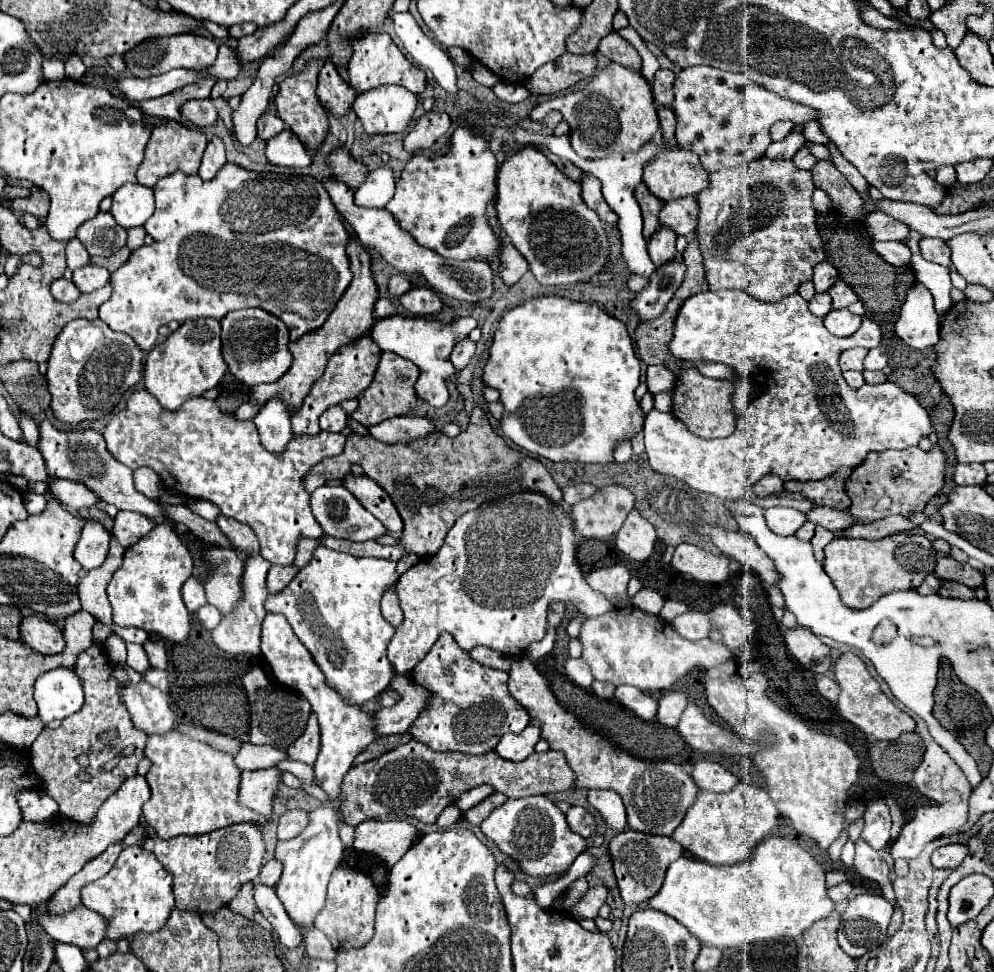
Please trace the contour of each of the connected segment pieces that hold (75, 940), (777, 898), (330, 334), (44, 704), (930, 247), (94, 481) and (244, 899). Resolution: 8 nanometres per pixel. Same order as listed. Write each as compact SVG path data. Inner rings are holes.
M44 905L39 908L39 921L57 942L75 944L81 950L87 950L97 948L99 942L107 936L109 922L85 906L79 906L77 910L63 915L46 915L43 914L44 910Z
M779 836L765 838L761 844L757 844L753 854L737 866L715 866L699 858L687 858L687 856L677 858L667 868L659 892L651 896L645 904L653 910L673 916L703 944L717 948L743 946L781 936L799 938L811 924L815 924L821 918L827 918L829 912L833 912L833 902L827 896L823 866L797 842Z
M351 236L349 242L347 242L347 256L349 256L349 262L351 262L353 280L351 280L349 288L345 290L345 294L341 296L341 300L337 302L335 310L329 314L329 318L325 320L325 324L321 328L317 328L315 332L309 332L305 338L289 344L289 350L293 354L293 366L289 368L289 372L273 384L253 386L251 388L251 400L257 400L259 404L263 404L265 398L279 396L291 406L291 412L297 410L301 406L303 398L309 394L315 380L319 380L323 376L325 364L331 358L331 354L335 350L339 350L341 346L345 346L345 344L353 342L355 338L361 338L363 334L369 332L369 328L375 320L373 308L375 308L375 302L377 302L377 296L379 296L379 288L377 288L377 282L375 282L373 272L371 272L371 254L359 242L357 236Z
M59 666L41 674L35 682L37 718L43 724L63 720L83 706L83 684L75 666Z
M921 238L919 248L921 248L921 254L923 254L925 260L943 264L947 268L953 266L953 262L951 262L951 250L949 250L949 246L943 240L937 240L937 238Z
M45 418L39 424L37 450L41 452L45 466L47 466L47 474L51 478L67 478L67 480L73 480L73 482L81 482L89 490L93 490L101 502L115 504L119 510L141 512L141 514L153 518L155 524L165 520L161 506L155 500L151 500L151 498L147 498L147 496L143 496L141 492L135 490L133 472L113 458L113 454L107 450L105 438L99 432L95 432L93 428L59 430Z
M251 882L243 884L241 890L235 894L235 898L233 898L227 906L229 906L229 910L233 910L233 912L237 912L237 914L243 914L245 918L251 918L251 920L255 920L257 924L261 924L263 928L271 930L269 920L267 920L265 916L261 916L261 912L257 910L257 906L255 906L255 902L253 902L253 892L251 892L251 888L253 888Z

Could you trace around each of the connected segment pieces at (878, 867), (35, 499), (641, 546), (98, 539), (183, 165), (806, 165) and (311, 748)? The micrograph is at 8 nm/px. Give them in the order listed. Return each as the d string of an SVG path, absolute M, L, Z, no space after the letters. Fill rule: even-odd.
M861 838L855 842L855 870L863 878L877 882L881 886L881 894L885 898L895 898L893 888L891 888L891 880L889 880L889 866L887 866L887 862L881 858L879 852L875 852Z
M33 492L25 494L25 508L29 514L41 514L45 510L47 502L49 502L49 498L45 498L45 496L39 496Z
M631 510L621 530L617 532L617 548L631 560L647 560L653 554L657 532L649 520L645 520L639 510Z
M83 520L81 538L75 546L75 560L83 566L83 570L99 568L109 554L111 532L97 520Z
M149 116L151 122L151 136L145 146L145 158L137 170L137 182L155 186L157 180L173 174L173 172L183 172L183 174L197 174L199 162L203 156L203 150L207 146L207 138L201 130L187 128L179 124L177 120L163 120L163 118L153 118Z
M801 148L795 156L793 156L793 162L797 164L797 168L803 168L803 170L811 170L813 164L817 162L817 158L807 150L807 148Z
M311 714L303 736L297 742L293 742L293 746L287 748L287 758L313 766L317 758L317 750L319 750L319 724L317 724L317 716Z

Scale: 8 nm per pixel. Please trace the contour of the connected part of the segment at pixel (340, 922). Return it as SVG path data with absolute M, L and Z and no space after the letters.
M341 862L335 872L331 874L327 902L323 910L315 916L313 926L319 928L333 944L335 950L347 948L361 948L373 936L373 922L375 922L375 908L379 902L379 892L373 886L371 878L359 870L353 870L345 862Z

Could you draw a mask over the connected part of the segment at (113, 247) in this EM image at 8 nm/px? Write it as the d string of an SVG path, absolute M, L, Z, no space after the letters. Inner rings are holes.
M99 212L79 226L77 238L91 256L111 256L125 246L127 230L117 226L111 212Z

